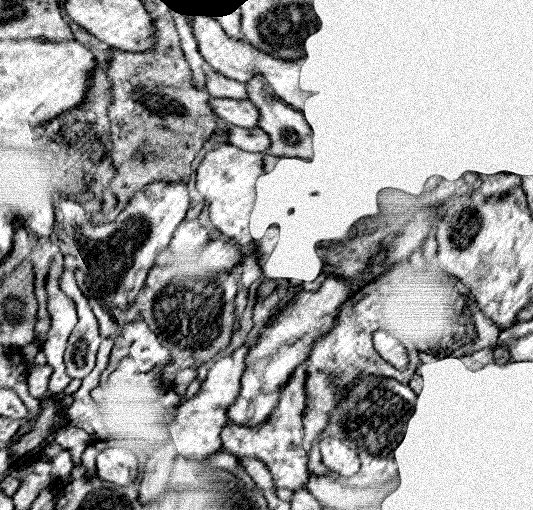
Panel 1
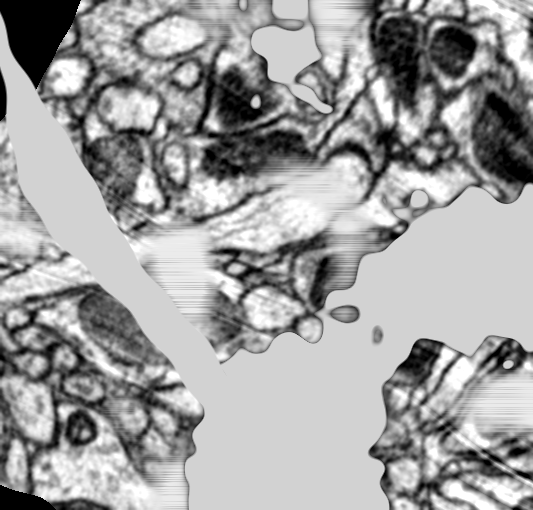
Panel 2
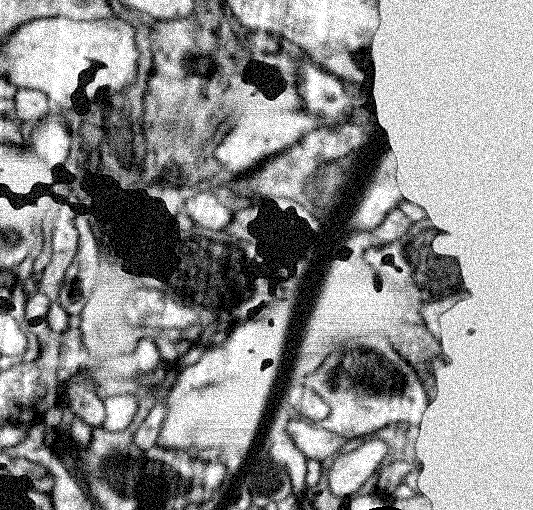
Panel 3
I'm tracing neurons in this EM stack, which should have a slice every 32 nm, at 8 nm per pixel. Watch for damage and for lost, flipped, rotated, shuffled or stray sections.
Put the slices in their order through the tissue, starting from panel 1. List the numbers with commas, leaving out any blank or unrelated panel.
1, 3, 2

